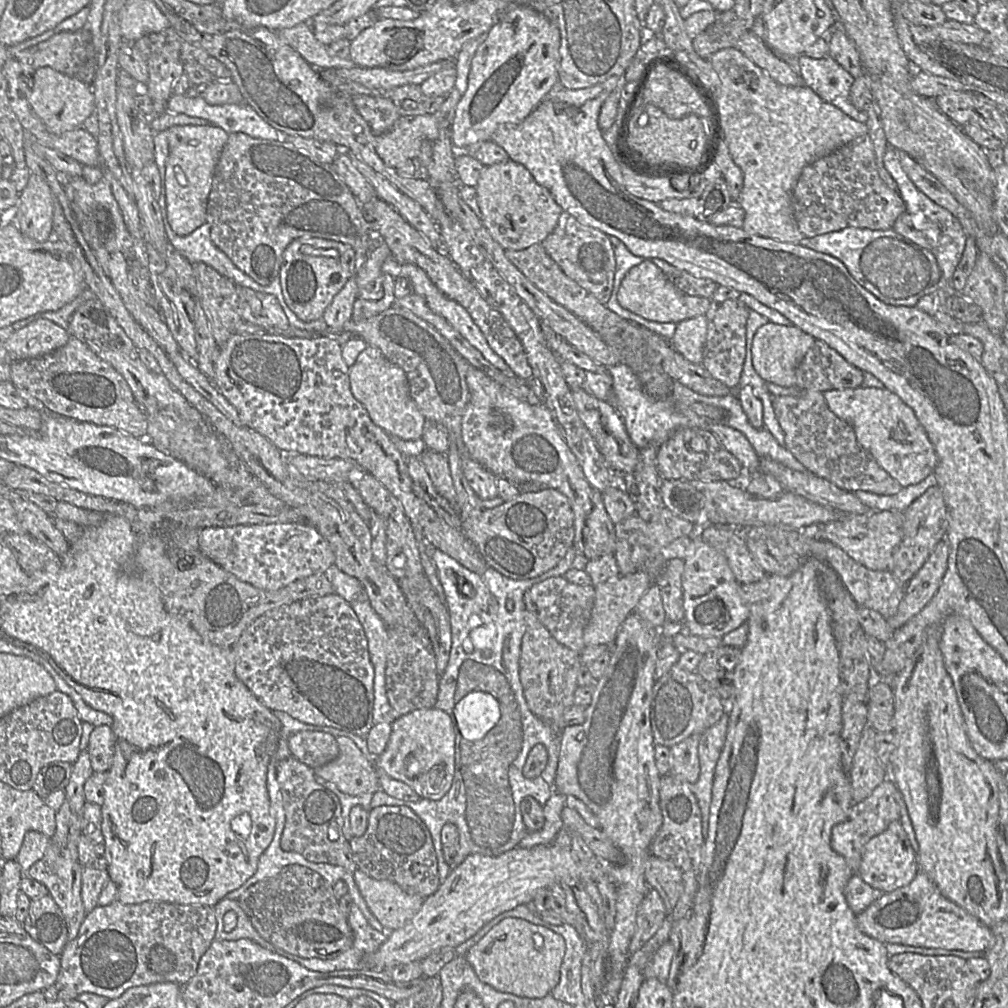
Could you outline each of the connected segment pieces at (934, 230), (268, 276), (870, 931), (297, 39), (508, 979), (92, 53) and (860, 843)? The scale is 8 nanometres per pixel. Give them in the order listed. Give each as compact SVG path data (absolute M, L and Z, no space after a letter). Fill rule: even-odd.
M888 147L883 164L895 181L897 193L904 201L906 211L912 215L915 226L923 230L935 242L935 248L932 252L941 271L942 284L949 287L950 280L965 249L966 233L959 221L948 210L936 204L915 186L902 168L896 149ZM938 233L942 238L938 238Z
M243 133L229 134L221 152L208 197L206 223L210 225L215 246L237 269L264 286L279 276L283 253L295 239L321 238L347 244L356 252L356 268L373 245L361 205L332 164L322 163L292 144L252 138Z
M921 871L906 886L883 893L856 915L859 929L882 943L915 947L986 952L993 944L991 929L962 907L944 897Z
M309 21L302 22L290 28L276 32L290 47L298 52L302 58L317 69L356 67L349 58L333 56L328 52L328 46L319 42Z
M510 917L492 927L464 957L478 978L497 991L542 998L551 993L559 981L565 951L565 940L560 934L525 919Z
M84 28L55 34L50 39L22 51L17 59L25 68L30 68L34 73L39 68L49 67L62 74L78 78L87 84L93 82L98 69L97 53L92 35Z
M886 778L864 800L853 803L847 818L833 826L831 831L831 848L841 855L854 874L859 869L864 846L873 838L887 829L893 821L899 821L899 805L897 803L898 789L891 779Z

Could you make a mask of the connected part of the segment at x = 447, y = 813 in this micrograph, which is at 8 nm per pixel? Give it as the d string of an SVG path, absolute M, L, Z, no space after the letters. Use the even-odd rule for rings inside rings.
M433 545L427 547L427 553L435 562L451 624L450 657L445 671L439 678L438 696L434 707L449 714L454 725L454 778L449 791L440 800L421 798L418 802L411 802L394 798L379 789L373 794L370 806L406 806L420 817L431 834L437 856L439 879L442 883L452 867L462 863L471 854L498 856L518 847L528 832L520 808L523 798L530 796L544 805L554 793L553 784L541 777L526 778L523 775L523 766L529 752L537 744L544 745L547 752L554 752L558 735L530 710L519 675L521 645L526 631L524 613L527 609L523 597L528 589L541 582L540 577L512 579L492 570L477 574ZM447 823L454 824L459 834L458 850L451 866L444 859L441 842L441 830Z

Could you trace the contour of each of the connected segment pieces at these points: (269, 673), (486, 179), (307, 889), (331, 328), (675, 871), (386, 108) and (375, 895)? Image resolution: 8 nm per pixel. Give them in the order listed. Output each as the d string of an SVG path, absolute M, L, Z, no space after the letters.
M336 593L321 597L311 597L270 610L254 620L241 634L237 642L231 648L236 677L247 686L257 699L272 711L284 711L293 718L312 725L330 726L345 730L366 738L373 722L374 705L374 667L368 651L368 641L364 629L350 603Z
M510 159L484 167L476 189L482 223L506 250L520 251L540 244L554 230L563 212L549 190L539 185L523 165Z
M284 867L277 875L247 889L238 902L265 940L293 955L332 959L353 944L353 932L347 916L340 910L333 887L320 874L307 867Z
M352 275L325 309L322 319L327 325L326 335L340 334L345 323L351 319L354 303L358 297L355 276Z
M650 854L645 865L645 878L648 886L661 896L669 915L684 891L683 871L671 862Z
M358 94L351 99L376 135L387 132L400 119L399 111L390 98Z
M357 869L353 878L369 909L391 930L404 926L420 910L425 898L404 891L389 880L377 880Z

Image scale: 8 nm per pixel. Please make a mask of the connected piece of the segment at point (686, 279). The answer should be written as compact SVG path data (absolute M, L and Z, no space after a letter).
M657 258L648 260L653 262L677 289L690 296L711 299L719 287L718 284L709 279L697 278L686 271L677 269L664 260Z

